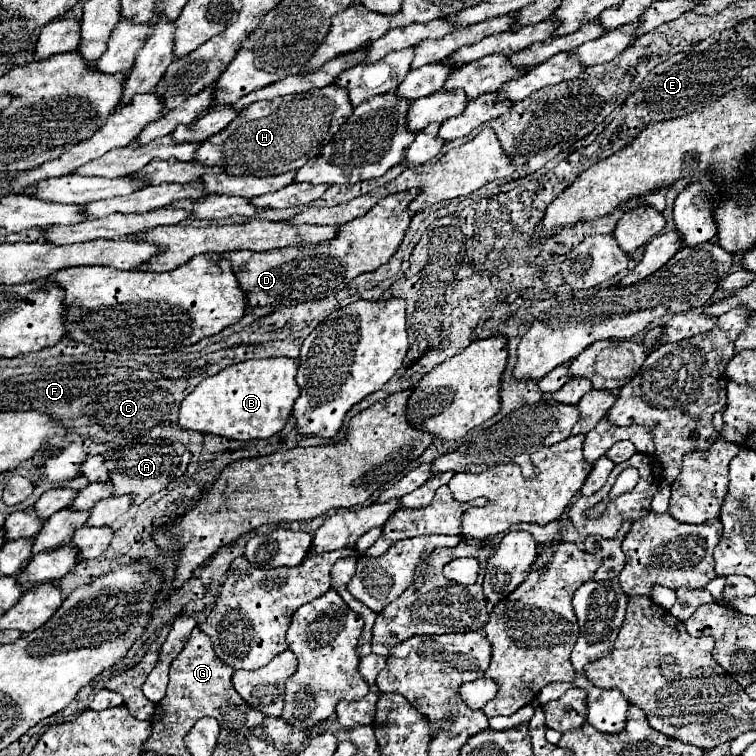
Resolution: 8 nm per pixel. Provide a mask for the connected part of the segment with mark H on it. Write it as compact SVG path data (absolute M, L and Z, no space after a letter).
M327 85L307 93L283 95L273 101L257 101L245 107L229 127L201 143L197 151L199 163L215 163L229 175L279 175L301 169L311 157L331 141L339 127L353 113L347 89Z

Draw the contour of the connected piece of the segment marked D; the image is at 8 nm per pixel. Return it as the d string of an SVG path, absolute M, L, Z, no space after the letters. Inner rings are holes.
M409 189L391 197L383 197L367 215L345 223L339 235L331 241L323 241L319 245L283 247L263 253L235 251L223 253L223 259L231 261L233 271L243 285L243 291L247 293L249 307L267 305L279 309L335 295L345 289L347 283L357 275L375 271L393 257L413 217L413 213L409 211L409 203L419 193L419 189Z

